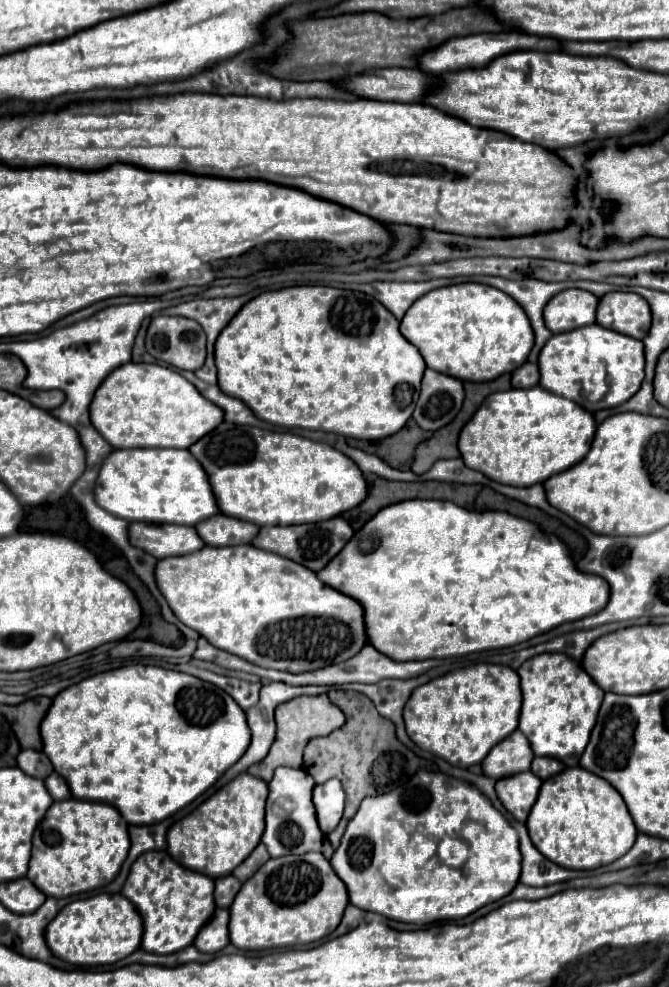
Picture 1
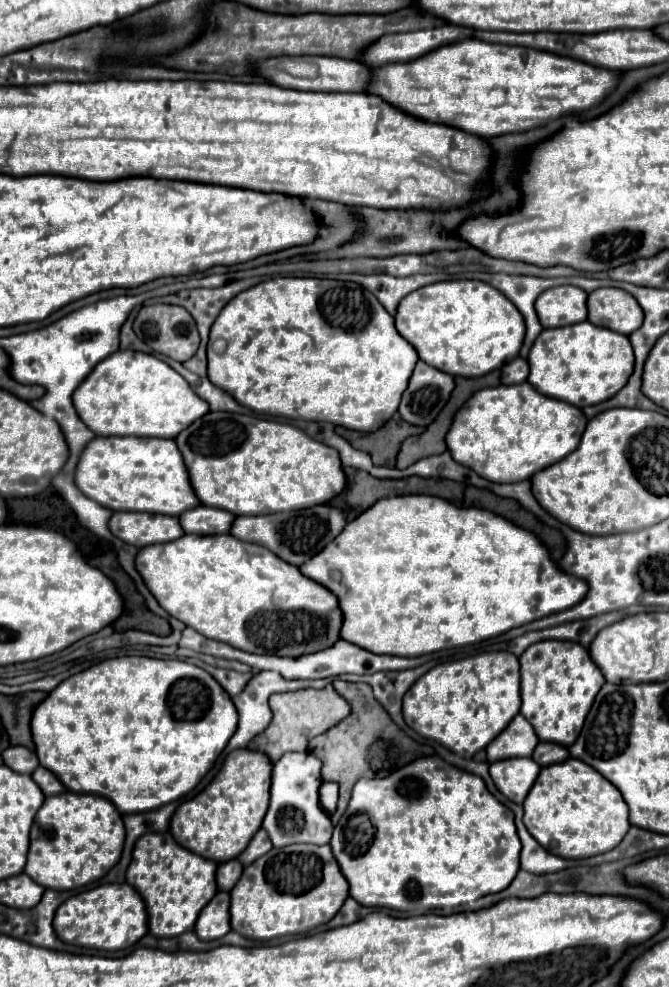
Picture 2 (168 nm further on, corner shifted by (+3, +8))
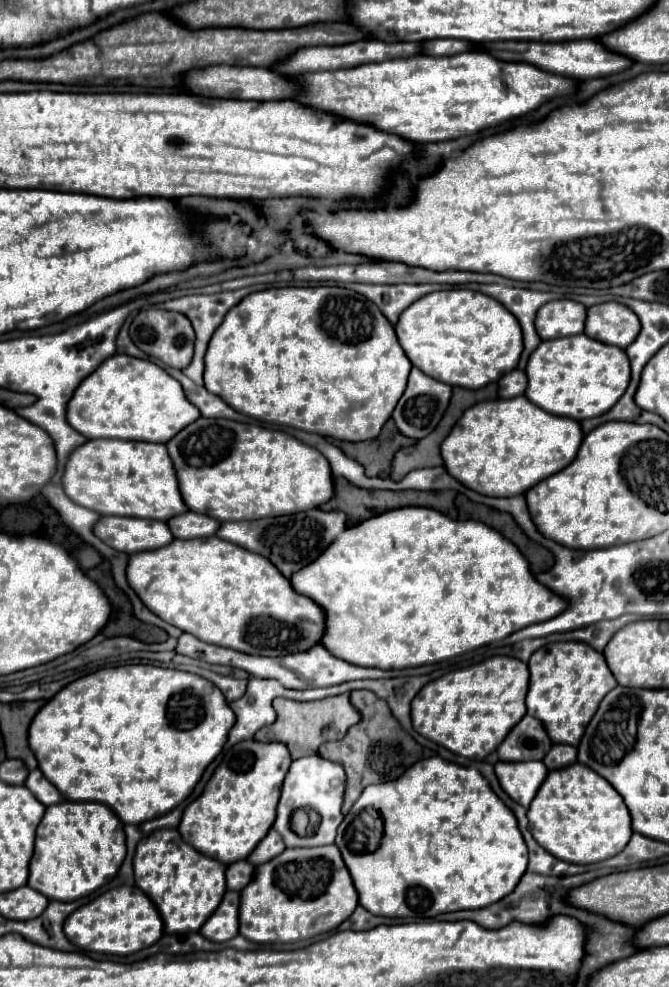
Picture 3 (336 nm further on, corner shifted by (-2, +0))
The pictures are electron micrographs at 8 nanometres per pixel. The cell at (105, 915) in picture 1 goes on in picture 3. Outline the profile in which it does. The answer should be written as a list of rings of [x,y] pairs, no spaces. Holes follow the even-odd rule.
[[[119,886],[77,908],[65,920],[65,936],[85,952],[129,956],[155,944],[163,936],[163,922],[155,904],[137,886]]]

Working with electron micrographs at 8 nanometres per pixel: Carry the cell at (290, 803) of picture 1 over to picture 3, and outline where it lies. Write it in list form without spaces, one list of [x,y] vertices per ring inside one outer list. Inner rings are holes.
[[[305,756],[293,760],[283,782],[281,800],[277,808],[277,820],[273,828],[283,836],[287,848],[327,846],[335,842],[337,826],[341,824],[341,802],[345,792],[345,770],[337,762],[329,762],[321,756]],[[305,816],[305,830],[297,830],[297,818]]]

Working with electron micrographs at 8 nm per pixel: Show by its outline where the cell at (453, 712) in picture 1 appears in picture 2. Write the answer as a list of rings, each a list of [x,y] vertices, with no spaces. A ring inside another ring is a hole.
[[[484,652],[462,660],[438,664],[428,670],[403,697],[402,713],[408,726],[420,736],[436,740],[464,758],[472,758],[478,750],[486,748],[504,730],[504,726],[508,726],[508,722],[520,712],[520,704],[522,702],[518,658],[510,652]]]

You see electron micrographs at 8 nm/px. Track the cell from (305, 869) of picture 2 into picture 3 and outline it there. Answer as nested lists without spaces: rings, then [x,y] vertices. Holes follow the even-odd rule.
[[[335,844],[319,848],[287,848],[277,858],[255,868],[255,876],[241,890],[239,934],[255,944],[291,944],[335,930],[357,908],[357,890]]]

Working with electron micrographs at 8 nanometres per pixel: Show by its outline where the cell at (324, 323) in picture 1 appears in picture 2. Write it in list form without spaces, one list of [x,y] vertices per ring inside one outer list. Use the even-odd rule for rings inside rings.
[[[272,278],[266,282],[260,282],[244,292],[240,292],[216,318],[210,330],[210,342],[208,342],[208,378],[214,386],[220,390],[226,390],[236,402],[242,406],[268,416],[282,416],[282,418],[294,418],[294,420],[312,420],[312,422],[330,422],[336,426],[344,426],[356,432],[374,432],[382,424],[388,422],[388,418],[396,412],[396,406],[400,404],[400,394],[408,386],[408,378],[412,376],[414,364],[418,362],[416,352],[400,334],[396,334],[394,318],[380,306],[378,298],[370,294],[366,288],[354,282],[340,282],[340,280],[320,280],[320,278]],[[216,340],[222,340],[226,346],[224,350],[214,350]]]

